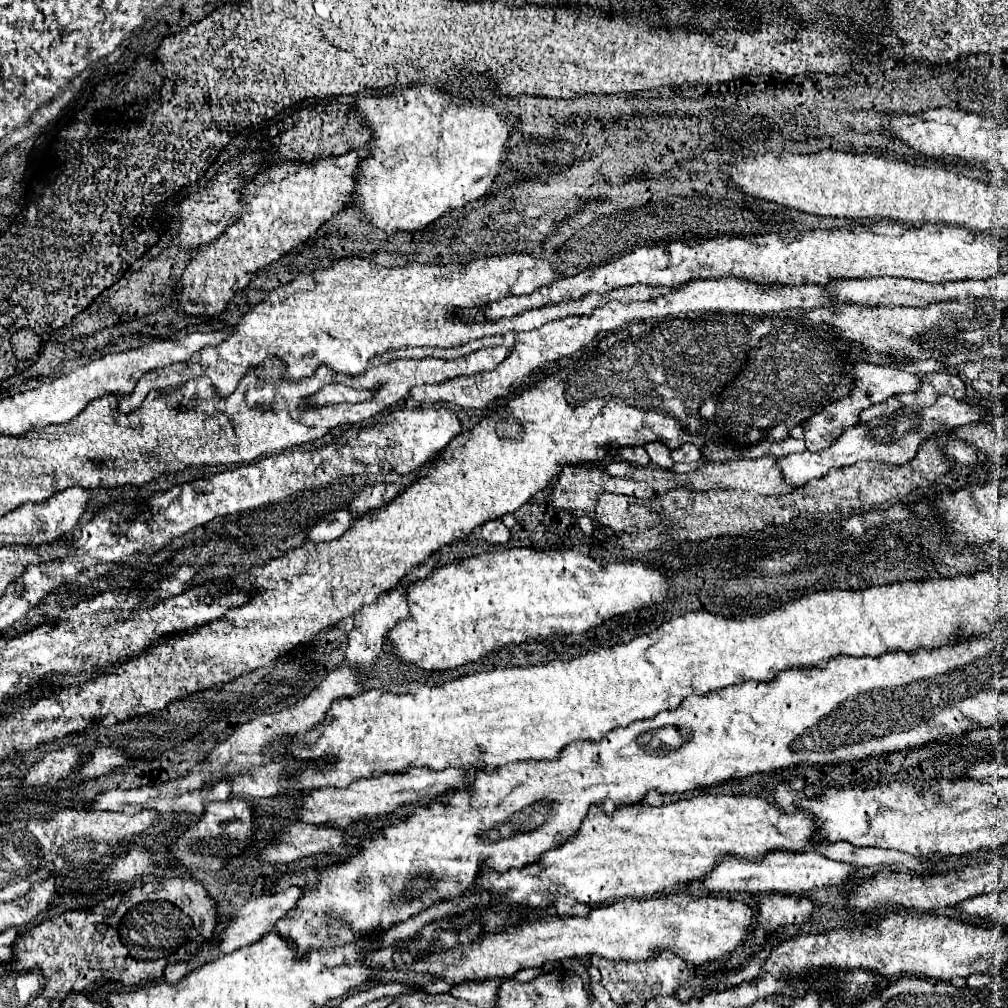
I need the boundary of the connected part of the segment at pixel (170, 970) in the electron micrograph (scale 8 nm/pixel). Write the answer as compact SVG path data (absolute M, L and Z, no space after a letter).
M180 961L180 963L168 965L164 971L164 977L166 977L166 983L178 983L186 973L188 973L188 965L186 961Z

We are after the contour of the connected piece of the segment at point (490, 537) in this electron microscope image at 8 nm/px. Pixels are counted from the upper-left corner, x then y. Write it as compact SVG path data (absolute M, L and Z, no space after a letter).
M500 519L484 523L482 529L480 529L480 533L492 545L506 545L510 541L510 529Z

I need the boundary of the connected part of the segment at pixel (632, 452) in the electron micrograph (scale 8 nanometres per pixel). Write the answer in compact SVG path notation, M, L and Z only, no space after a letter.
M620 447L618 455L632 465L650 465L650 457L644 447Z

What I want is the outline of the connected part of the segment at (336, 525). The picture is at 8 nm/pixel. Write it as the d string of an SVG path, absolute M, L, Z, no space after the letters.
M342 509L334 513L330 519L324 519L318 525L314 525L308 533L308 541L320 543L320 541L338 539L352 525L352 521L354 521L354 513L350 513L348 509Z

